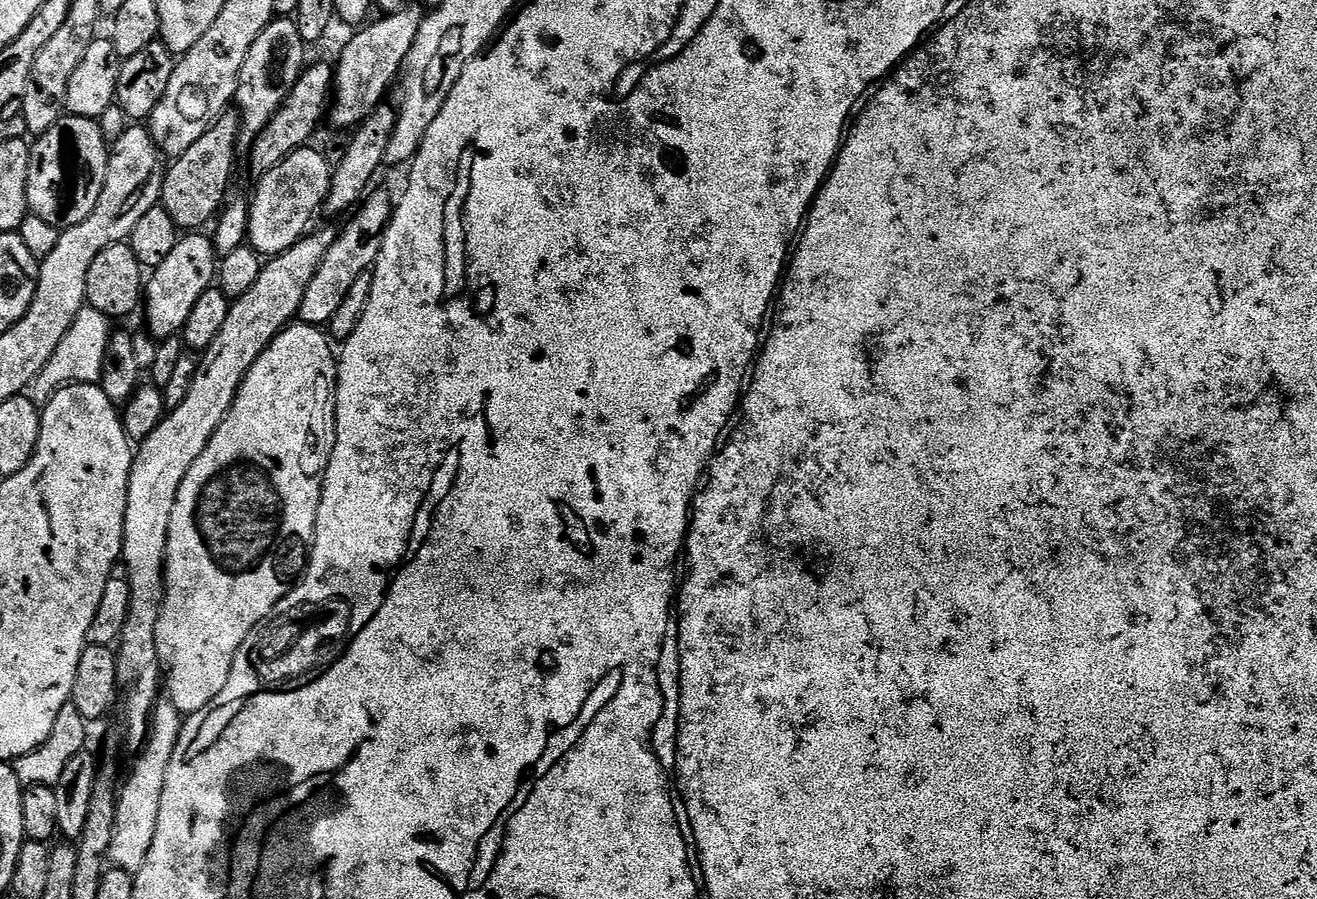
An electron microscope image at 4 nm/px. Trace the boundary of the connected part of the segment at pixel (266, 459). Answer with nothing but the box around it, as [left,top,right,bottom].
[154,322,338,714]

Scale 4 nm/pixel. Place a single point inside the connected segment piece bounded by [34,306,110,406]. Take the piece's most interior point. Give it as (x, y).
(78, 359)

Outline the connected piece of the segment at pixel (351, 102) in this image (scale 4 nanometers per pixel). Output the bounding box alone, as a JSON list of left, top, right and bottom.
[330,6,422,129]

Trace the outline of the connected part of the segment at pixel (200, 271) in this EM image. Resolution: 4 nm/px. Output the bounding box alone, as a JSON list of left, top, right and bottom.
[146,234,218,338]

